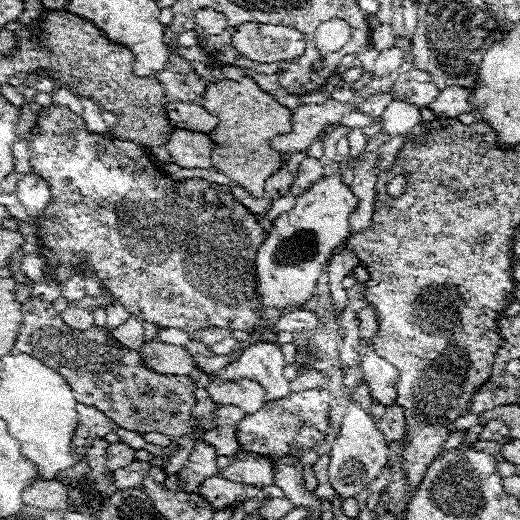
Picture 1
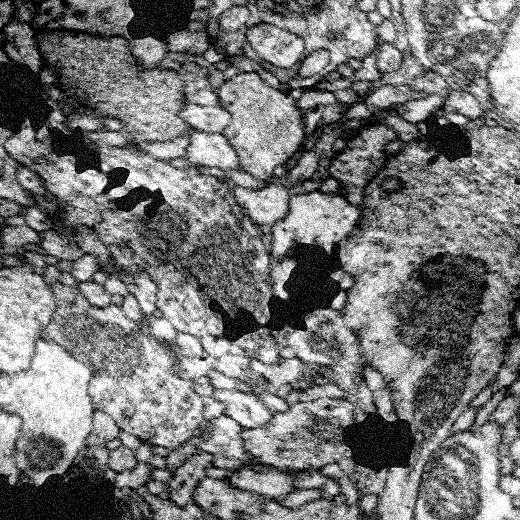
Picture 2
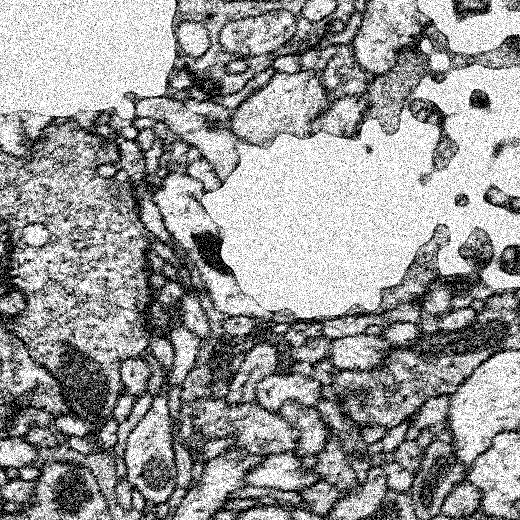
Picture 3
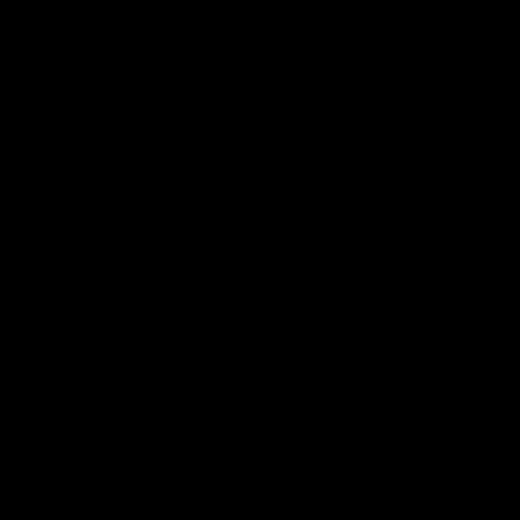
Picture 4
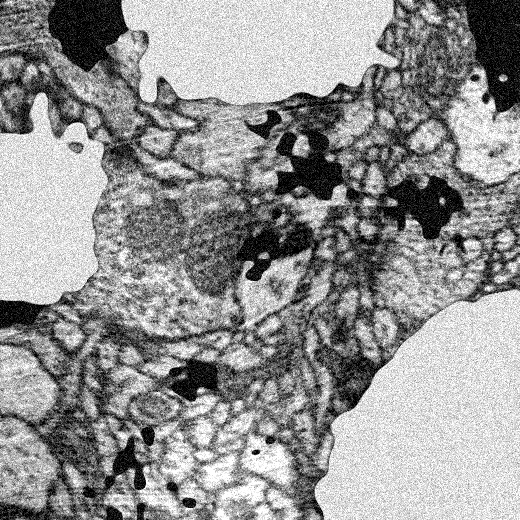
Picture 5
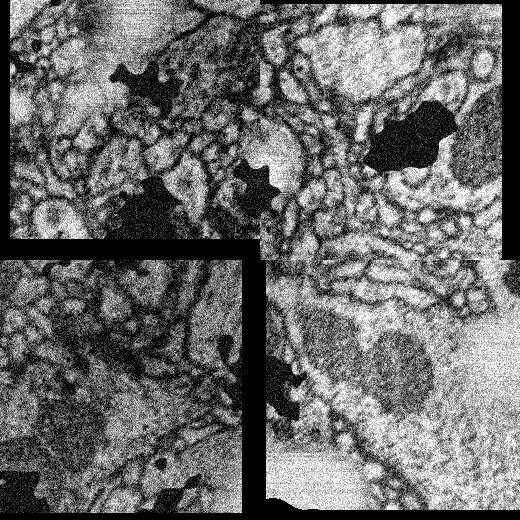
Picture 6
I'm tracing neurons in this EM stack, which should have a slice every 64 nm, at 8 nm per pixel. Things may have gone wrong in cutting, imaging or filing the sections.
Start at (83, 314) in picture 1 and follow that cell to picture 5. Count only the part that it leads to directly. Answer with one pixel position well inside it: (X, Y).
(69, 335)

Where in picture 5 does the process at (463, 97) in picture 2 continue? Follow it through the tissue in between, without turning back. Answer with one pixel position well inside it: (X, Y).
(429, 136)

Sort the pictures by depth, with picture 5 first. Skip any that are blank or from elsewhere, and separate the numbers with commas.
5, 3, 1, 6, 2

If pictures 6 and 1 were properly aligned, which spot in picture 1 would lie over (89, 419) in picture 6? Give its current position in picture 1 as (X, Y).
(134, 220)

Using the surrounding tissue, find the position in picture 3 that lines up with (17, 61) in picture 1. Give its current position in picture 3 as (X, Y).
(502, 62)

